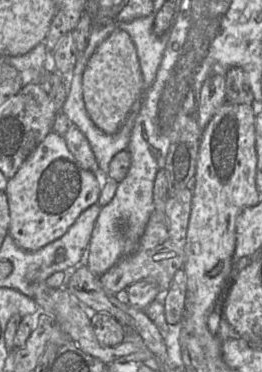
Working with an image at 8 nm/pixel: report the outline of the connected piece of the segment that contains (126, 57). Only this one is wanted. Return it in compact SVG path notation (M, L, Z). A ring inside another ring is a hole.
M113 31L89 58L82 77L83 100L94 124L106 134L117 133L126 121L133 102L144 93L136 47L127 32Z

